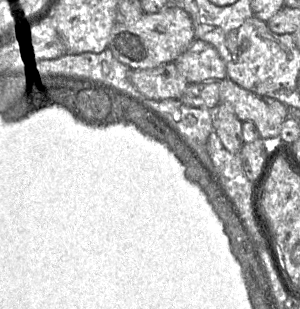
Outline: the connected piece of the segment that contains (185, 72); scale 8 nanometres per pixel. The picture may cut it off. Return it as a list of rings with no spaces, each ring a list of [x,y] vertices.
[[[195,39],[174,63],[189,84],[221,81],[227,77],[226,65],[219,52],[203,40]]]

